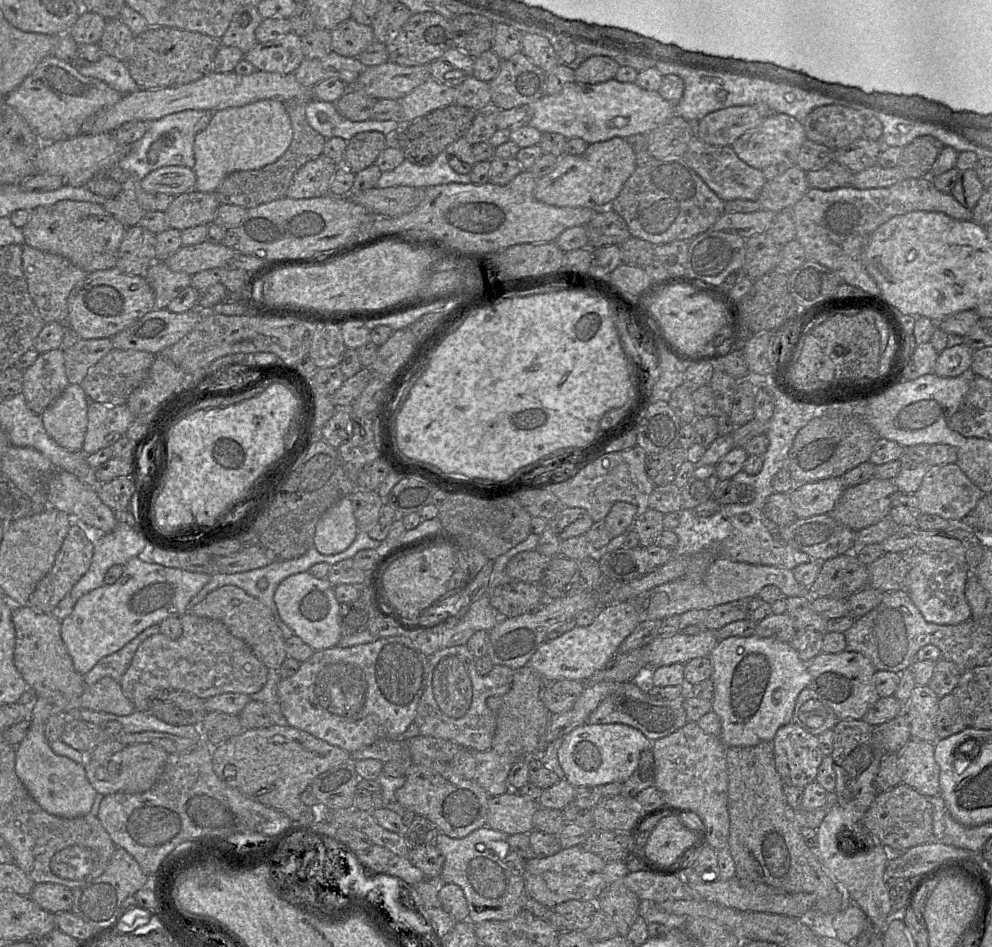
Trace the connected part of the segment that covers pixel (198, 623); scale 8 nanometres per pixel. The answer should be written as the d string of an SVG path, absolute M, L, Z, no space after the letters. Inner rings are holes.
M185 613L180 617L182 635L171 640L158 633L144 640L137 648L129 668L120 680L123 694L137 711L147 711L147 701L155 692L175 689L190 692L206 700L224 693L252 695L267 681L268 668L241 639L233 636L217 620Z

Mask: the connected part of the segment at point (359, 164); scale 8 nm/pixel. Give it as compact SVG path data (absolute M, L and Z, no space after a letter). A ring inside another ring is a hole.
M362 132L347 142L342 167L353 174L375 164L380 153L386 148L385 135L380 132Z

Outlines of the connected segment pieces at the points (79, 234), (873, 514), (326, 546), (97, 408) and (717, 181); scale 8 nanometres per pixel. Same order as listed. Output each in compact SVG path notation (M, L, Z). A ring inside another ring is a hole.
M72 200L36 207L22 228L25 244L60 255L86 273L116 267L118 250L126 229L102 205Z
M871 477L864 483L845 489L830 514L841 524L858 532L889 516L892 502L899 494L892 480Z
M350 497L339 500L318 520L313 547L322 555L336 555L354 542L359 528Z
M89 402L87 415L88 425L82 446L86 455L111 447L125 436L129 425L135 419L127 404L105 405Z
M692 138L684 151L682 160L722 202L756 200L766 183L761 170L741 162L729 146L713 146Z

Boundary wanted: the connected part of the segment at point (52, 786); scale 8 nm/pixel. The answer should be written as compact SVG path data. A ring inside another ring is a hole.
M35 697L30 706L28 732L15 747L15 772L30 796L47 813L62 818L84 816L90 812L97 792L87 779L84 765L51 750L44 727L52 713L53 707L43 697Z

